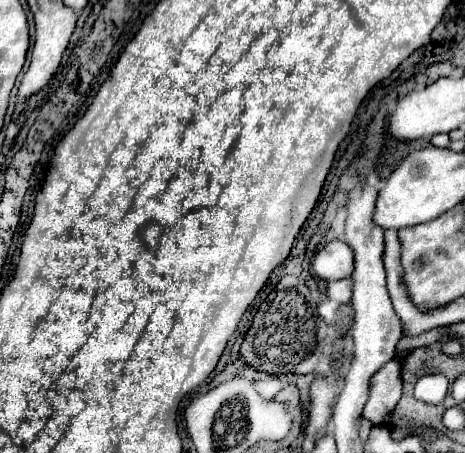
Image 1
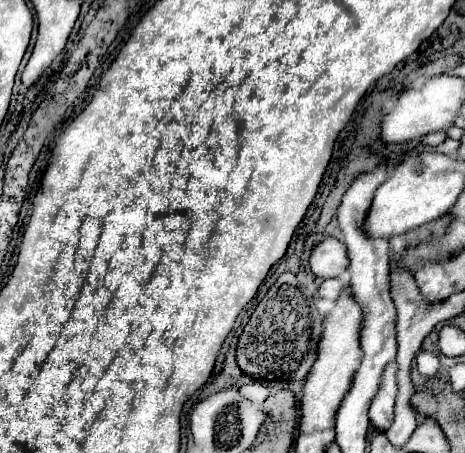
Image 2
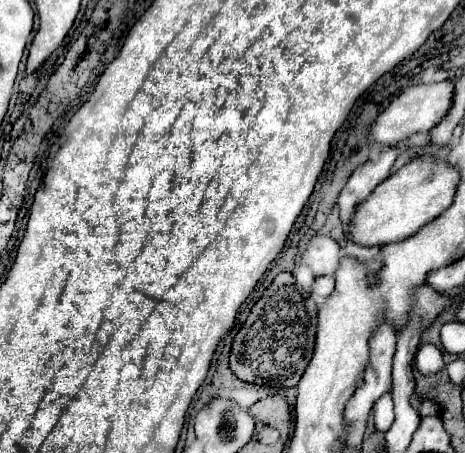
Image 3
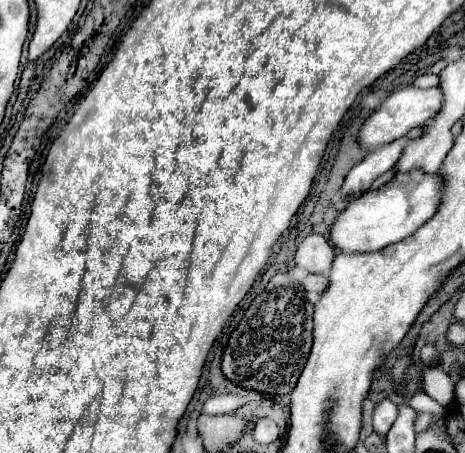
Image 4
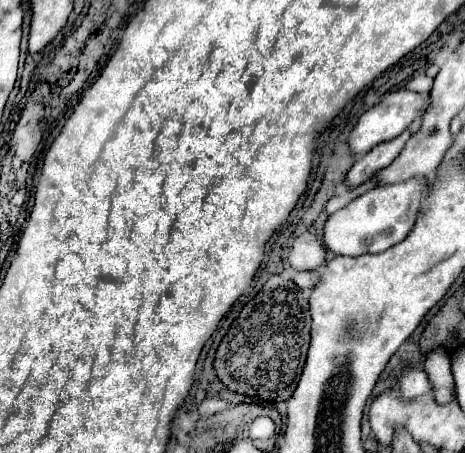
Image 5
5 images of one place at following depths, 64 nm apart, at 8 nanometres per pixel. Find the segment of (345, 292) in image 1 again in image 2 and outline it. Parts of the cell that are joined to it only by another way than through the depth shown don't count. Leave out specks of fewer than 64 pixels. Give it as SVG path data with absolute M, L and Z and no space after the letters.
M340 278L322 280L322 284L320 284L320 288L318 288L318 296L328 298L328 300L336 300L336 296L340 294L340 284L344 284Z

